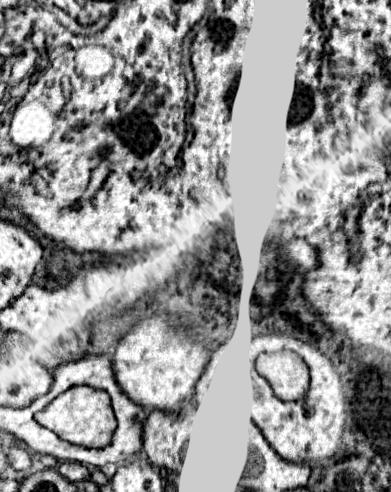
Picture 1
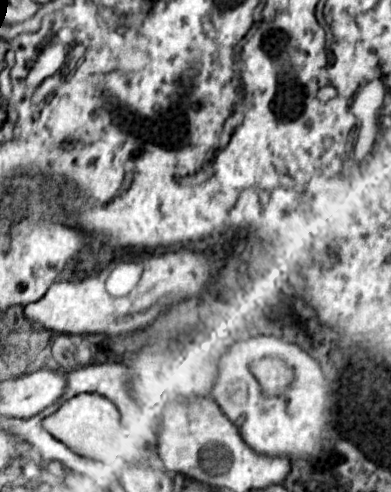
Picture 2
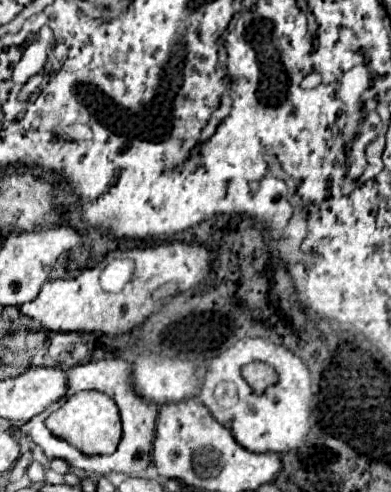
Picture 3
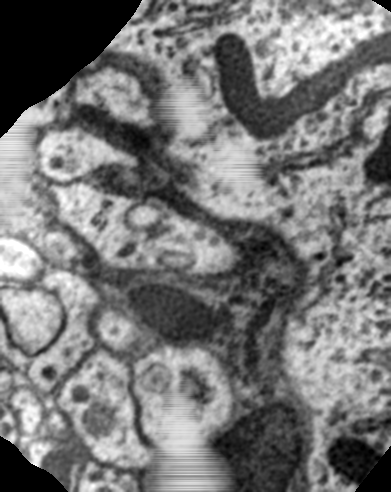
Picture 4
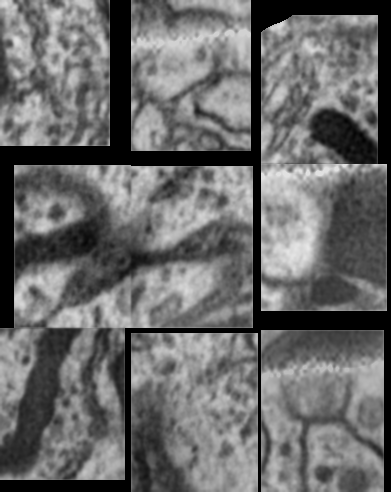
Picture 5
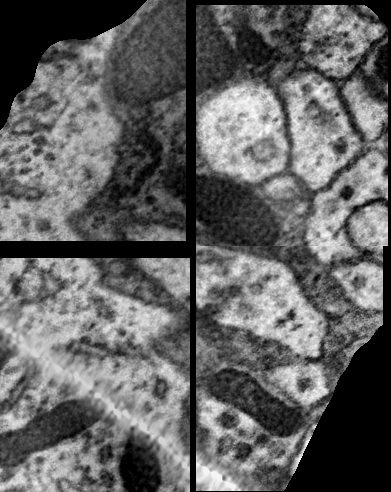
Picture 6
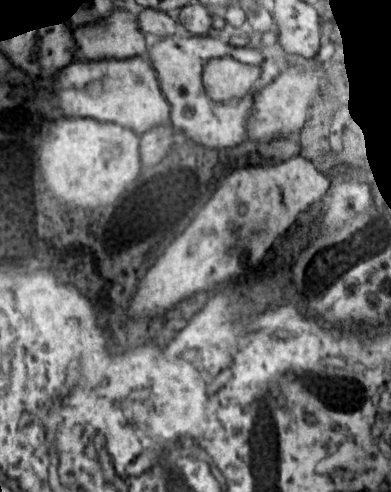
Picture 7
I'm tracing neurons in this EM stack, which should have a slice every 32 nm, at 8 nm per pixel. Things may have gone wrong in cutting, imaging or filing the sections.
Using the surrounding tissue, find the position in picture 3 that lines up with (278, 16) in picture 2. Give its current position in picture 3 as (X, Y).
(259, 5)

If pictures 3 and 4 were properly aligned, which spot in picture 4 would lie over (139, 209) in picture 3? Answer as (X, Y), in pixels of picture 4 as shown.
(202, 180)

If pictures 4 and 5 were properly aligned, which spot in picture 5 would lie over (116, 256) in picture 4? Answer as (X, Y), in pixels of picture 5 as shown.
(244, 3)

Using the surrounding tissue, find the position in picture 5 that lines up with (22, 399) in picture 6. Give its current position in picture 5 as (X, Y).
(81, 387)

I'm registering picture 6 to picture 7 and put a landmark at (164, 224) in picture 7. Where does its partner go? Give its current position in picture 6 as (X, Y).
(216, 228)

